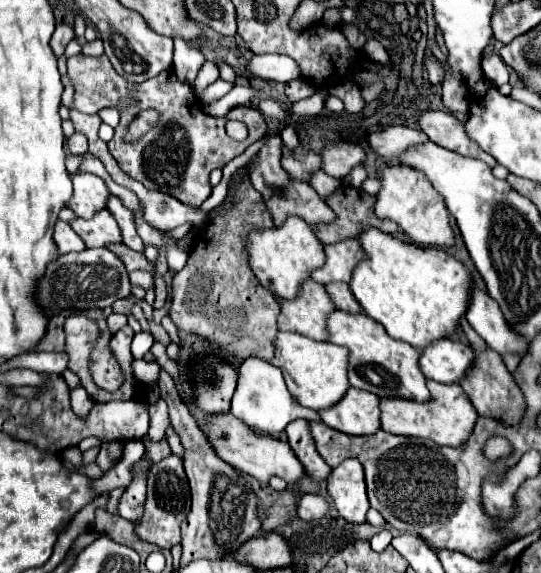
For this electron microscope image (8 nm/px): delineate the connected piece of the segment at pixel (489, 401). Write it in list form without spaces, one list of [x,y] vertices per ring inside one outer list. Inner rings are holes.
[[[493,350],[477,352],[475,358],[477,362],[473,362],[473,372],[469,374],[469,378],[461,380],[461,388],[467,392],[467,396],[471,398],[473,406],[481,416],[495,418],[505,426],[517,426],[517,422],[521,422],[521,418],[525,416],[525,400],[515,378],[511,376],[511,372],[507,370],[497,352]]]

